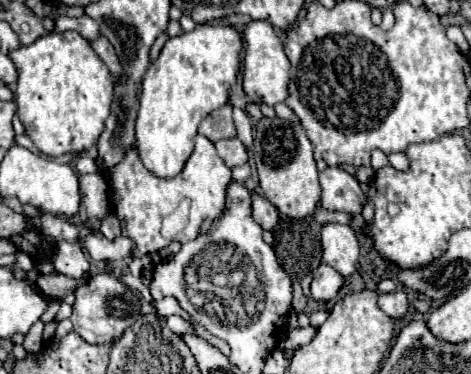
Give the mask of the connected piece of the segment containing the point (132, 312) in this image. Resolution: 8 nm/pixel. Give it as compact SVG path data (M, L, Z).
M108 274L90 276L84 284L76 290L74 312L70 316L74 330L90 344L110 344L112 340L120 338L122 332L132 326L140 316L140 298L134 290L130 290L120 278Z

